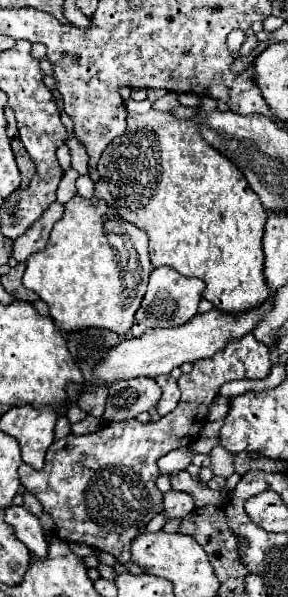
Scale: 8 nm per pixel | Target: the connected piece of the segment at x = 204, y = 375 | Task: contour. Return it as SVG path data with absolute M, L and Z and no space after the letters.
M247 334L241 340L229 342L219 354L213 354L211 358L205 358L205 360L197 360L193 364L191 374L183 374L177 380L179 390L181 390L181 400L173 412L169 412L161 420L149 422L149 424L141 424L139 420L107 422L103 428L99 428L93 434L85 434L85 436L69 434L67 438L55 440L51 444L51 448L47 450L45 466L41 470L35 470L35 468L27 466L25 462L19 466L19 478L21 478L23 488L29 490L31 494L35 494L39 498L39 502L43 504L43 508L53 516L55 534L59 538L63 538L67 542L83 542L91 548L109 552L109 554L117 556L119 564L127 566L127 570L131 574L141 574L143 568L131 560L129 544L131 544L131 538L135 538L135 534L141 534L145 530L147 522L157 512L163 510L163 494L155 486L157 476L159 476L157 460L175 448L187 446L191 442L191 426L193 426L193 440L197 438L199 428L207 420L209 404L217 396L221 384L225 384L229 380L237 380L237 378L253 378L253 380L267 378L269 368L271 368L269 356L271 356L271 350L263 342L253 338L253 334Z

